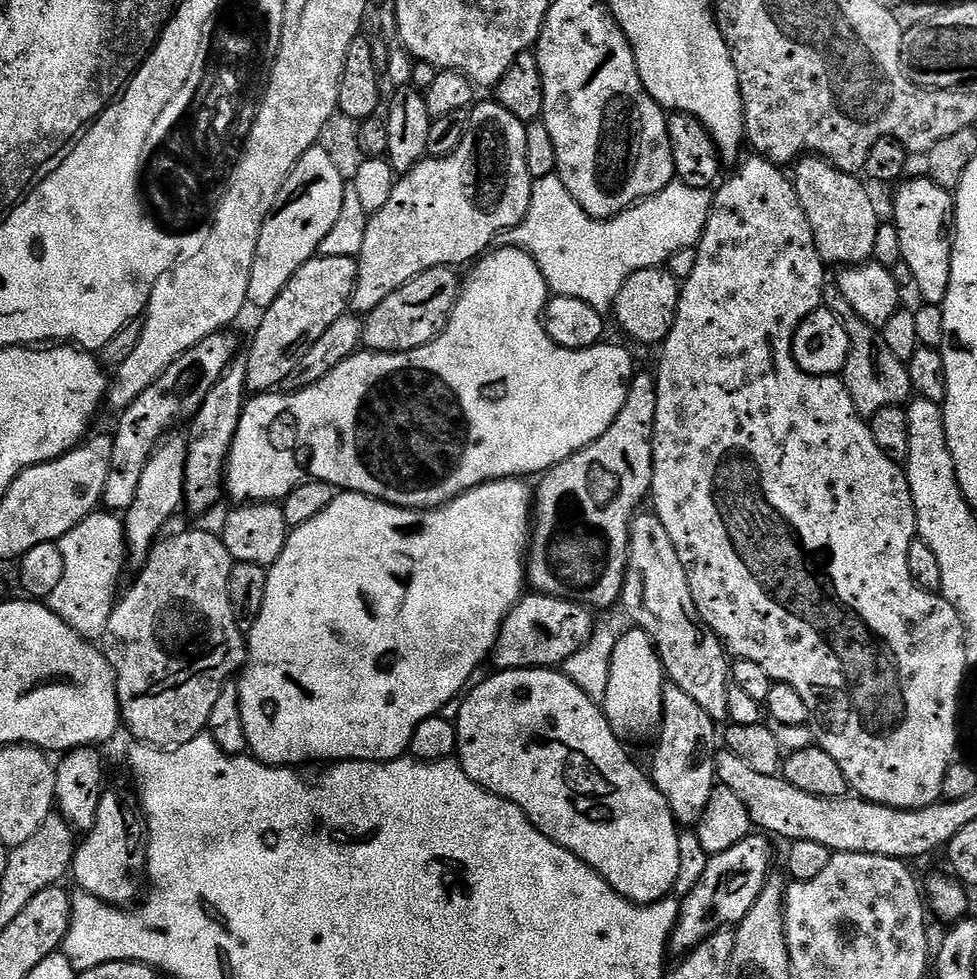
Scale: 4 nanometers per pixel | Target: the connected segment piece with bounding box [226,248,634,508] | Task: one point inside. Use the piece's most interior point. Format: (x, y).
(493, 398)

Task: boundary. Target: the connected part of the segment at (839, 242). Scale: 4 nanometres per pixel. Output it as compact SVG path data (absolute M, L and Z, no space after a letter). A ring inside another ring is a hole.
M809 154L795 161L795 168L794 183L798 202L802 202L802 210L812 227L821 260L828 266L869 263L882 223L882 217L876 213L876 204L868 193L869 185L859 175L838 170L821 156Z

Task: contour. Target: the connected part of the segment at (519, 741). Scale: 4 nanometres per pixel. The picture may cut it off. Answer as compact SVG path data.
M510 668L497 671L496 676L484 680L476 689L473 687L459 701L460 713L454 716L456 726L456 751L458 763L464 768L464 773L475 784L481 784L488 792L500 796L509 804L518 806L526 814L529 822L546 838L553 840L558 846L570 850L586 866L595 870L609 886L622 898L631 904L657 904L659 900L673 895L672 887L680 876L680 832L681 829L672 816L666 798L656 788L651 775L644 772L628 757L628 752L620 737L614 734L610 722L604 717L603 707L597 701L591 700L585 692L574 683L563 671L551 668Z

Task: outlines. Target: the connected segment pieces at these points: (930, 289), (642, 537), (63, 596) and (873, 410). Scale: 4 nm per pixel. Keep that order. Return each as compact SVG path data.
M927 178L905 179L896 190L896 205L892 212L896 215L894 223L902 242L901 261L909 265L914 274L914 288L915 291L920 291L919 299L926 304L943 305L950 290L952 237L956 214L953 193Z
M655 514L644 515L637 515L632 521L622 608L632 615L631 623L642 629L656 645L667 679L686 690L686 694L690 694L712 720L727 721L729 653L712 633L702 614L698 614L686 570L682 570L682 562L678 562L678 550L674 550L666 526L662 526Z
M97 510L78 522L78 526L58 543L62 550L63 573L54 594L47 598L48 608L85 640L99 641L108 628L112 609L118 603L120 575L126 569L128 539L124 536L124 521L111 511Z
M825 287L822 304L846 326L846 334L850 338L850 354L846 358L842 379L860 415L870 418L878 414L878 410L907 405L914 396L907 363L894 358L890 346L886 346L883 335L866 322L862 322L858 314L854 314L854 306L850 306L850 302L842 298L839 287Z

